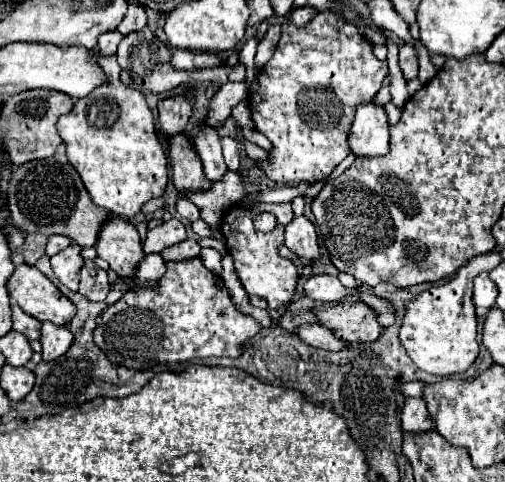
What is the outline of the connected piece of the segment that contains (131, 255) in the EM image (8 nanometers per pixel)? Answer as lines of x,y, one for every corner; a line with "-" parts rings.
121,217
107,219
107,223
101,227
95,249
97,255
117,273
117,277
127,281
135,277
137,265
145,257
137,229

